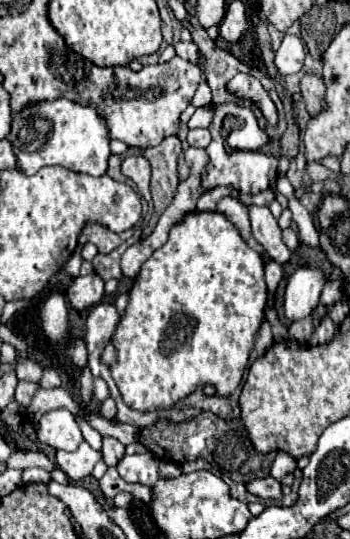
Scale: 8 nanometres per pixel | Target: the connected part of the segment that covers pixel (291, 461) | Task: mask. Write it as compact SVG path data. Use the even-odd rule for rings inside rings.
M277 452L273 466L271 466L271 476L275 480L281 480L285 474L291 474L295 468L297 468L297 462L289 452Z

